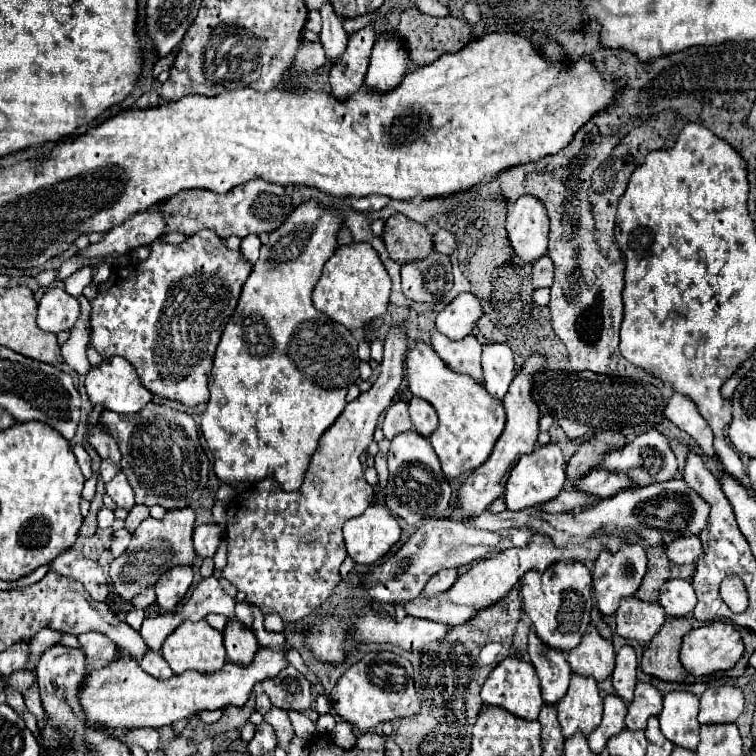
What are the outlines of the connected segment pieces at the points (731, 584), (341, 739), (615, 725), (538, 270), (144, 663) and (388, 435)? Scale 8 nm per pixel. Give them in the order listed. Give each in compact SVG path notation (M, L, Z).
M737 577L725 579L721 583L721 597L735 613L741 613L747 607L747 591L745 591L743 581L739 581Z
M337 721L337 725L331 731L331 737L333 737L333 743L343 747L343 749L351 749L355 745L355 741L357 741L355 731L347 721Z
M607 695L605 697L605 711L603 711L603 721L601 725L587 737L589 747L593 753L601 753L605 749L605 743L609 737L617 735L621 729L625 729L625 715L627 715L627 705L621 701L617 695Z
M541 257L533 263L533 287L549 287L553 283L553 261L549 257Z
M155 651L147 653L147 655L139 661L139 665L141 665L141 669L143 669L145 673L149 673L149 675L153 675L153 677L161 679L161 681L163 681L163 679L173 677L173 671L169 669L167 661L165 661L159 653L155 653Z
M403 401L393 403L383 419L383 433L385 439L393 439L397 433L409 431L411 429L411 421L409 421L409 405Z

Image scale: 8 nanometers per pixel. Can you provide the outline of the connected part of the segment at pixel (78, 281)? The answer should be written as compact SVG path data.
M87 265L87 267L81 267L79 271L75 271L71 277L65 279L65 289L73 295L73 297L79 297L83 295L83 289L93 283L93 271L95 271L95 265Z

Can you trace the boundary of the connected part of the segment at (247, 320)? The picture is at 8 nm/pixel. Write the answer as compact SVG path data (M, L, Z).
M317 201L299 205L285 223L269 235L267 247L261 245L259 259L243 285L237 309L223 329L209 377L211 399L201 415L201 429L215 457L213 471L219 481L227 485L241 481L257 483L265 477L273 477L283 491L295 491L303 481L303 473L321 433L329 429L345 409L347 389L359 379L361 361L357 357L355 337L347 327L335 323L311 303L311 289L325 261L337 247L335 233L339 227L341 217L335 211L329 213L329 209L323 209Z

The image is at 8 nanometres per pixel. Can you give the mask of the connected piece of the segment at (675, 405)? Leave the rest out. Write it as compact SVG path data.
M675 393L669 399L669 405L665 407L665 417L669 421L673 421L679 429L689 433L701 449L705 451L705 455L709 455L711 459L715 459L721 465L721 459L717 457L715 447L713 447L714 435L712 429L705 419L699 415L699 411L697 411L697 407L693 405L691 399Z

